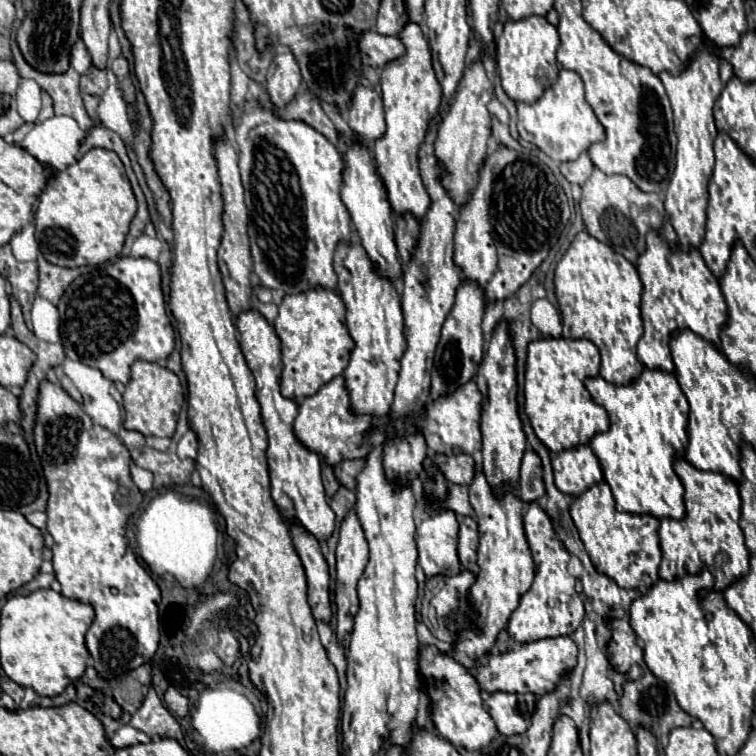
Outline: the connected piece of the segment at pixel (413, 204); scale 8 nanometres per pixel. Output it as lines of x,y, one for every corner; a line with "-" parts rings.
408,19
398,37
406,47
406,53
382,67
380,87
386,113
386,133
374,141
374,159
378,165
378,173
386,185
392,209
398,215
410,211
416,219
422,219
430,207
430,197
418,171
418,147
422,145
428,131
428,121
440,109
442,91
432,69
430,47
422,33
422,27

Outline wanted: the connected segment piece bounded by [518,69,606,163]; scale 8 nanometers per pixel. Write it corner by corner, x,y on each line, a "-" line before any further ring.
560,69
558,81
546,89
546,93
534,105
518,103
518,131
524,141
534,143
556,163
576,161
592,143
598,143
602,137
606,137
602,123
584,99
582,79
568,69

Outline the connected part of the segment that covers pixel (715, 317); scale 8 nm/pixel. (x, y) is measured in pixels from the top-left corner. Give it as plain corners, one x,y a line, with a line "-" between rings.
648,233
646,253
636,261
638,275
644,283
642,293
642,321
644,335
638,341
638,359
648,369
666,369
674,373
674,361
670,355
670,337
680,329
690,329
702,339
718,347
718,329
726,321
726,301
722,297
718,279
706,267
700,251
692,249
684,253
678,249
674,253
660,233

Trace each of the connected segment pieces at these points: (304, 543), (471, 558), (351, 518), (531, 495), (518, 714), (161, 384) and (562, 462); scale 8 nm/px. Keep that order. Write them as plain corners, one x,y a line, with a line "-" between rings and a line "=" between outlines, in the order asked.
290,525
292,541
298,551
298,557
302,559
306,579
308,579
308,603
312,607
312,613
316,619
322,619
324,623
330,621
330,577
328,577
328,565
324,561
320,543
314,535
310,535
300,525
=
464,517
460,523
460,539
458,539
458,557
462,569
478,573
476,549
478,549
478,525
472,517
=
350,511
340,527
340,541
336,547
336,589
334,589
334,603
336,603
336,637
342,643
348,633
352,633
354,617
358,613
358,595
356,595
356,583
360,575
364,573
368,561
368,543
364,539
364,531
360,527
360,521
354,511
=
526,449
522,457
520,481
518,481
516,491
518,491
518,497
526,503
538,501
546,493
544,481
542,481
542,463
540,463
540,457
532,449
=
496,691
496,693
490,693
486,705
488,705
490,717
496,723
496,729
502,735
516,735
528,729
528,719
526,719
528,707
522,703
520,695
=
136,361
132,365
132,379
124,391
124,411
126,429
134,429
144,437
172,437
176,429
178,413
184,405
184,389
180,379
166,367
150,361
=
578,445
574,449
554,455
552,467
556,487
572,497
582,495
592,485
604,481
600,461
588,445

